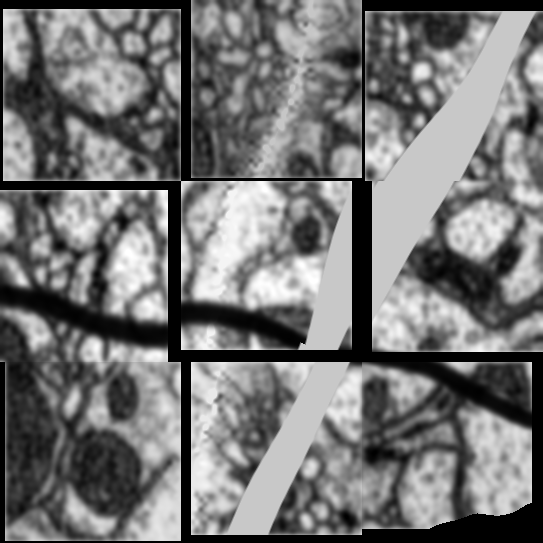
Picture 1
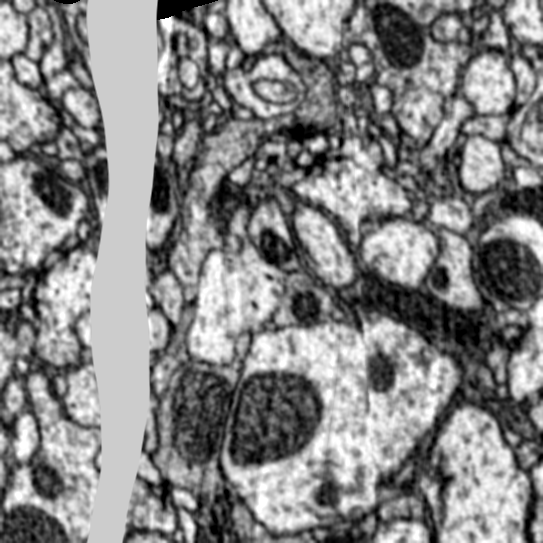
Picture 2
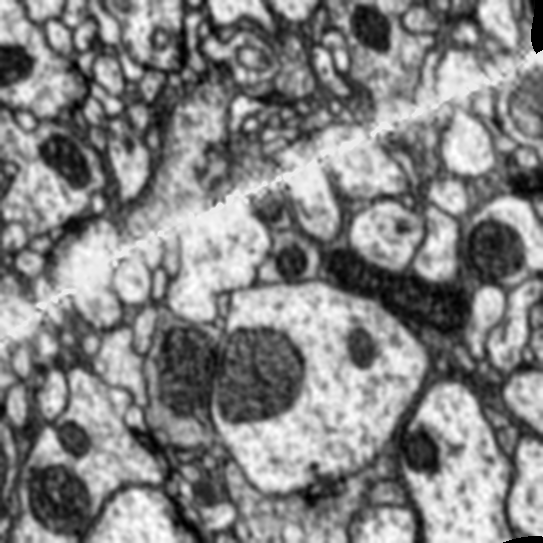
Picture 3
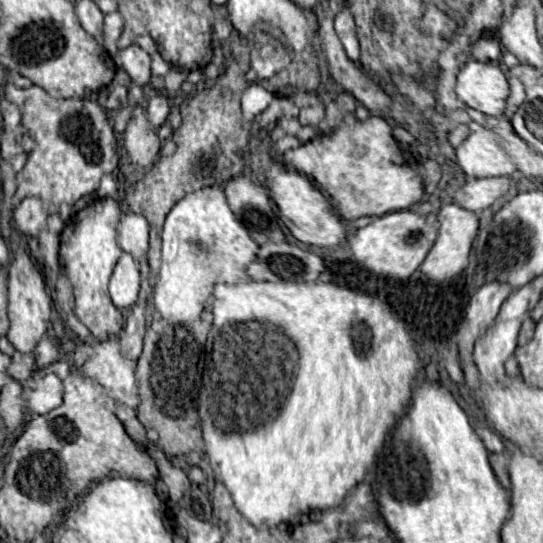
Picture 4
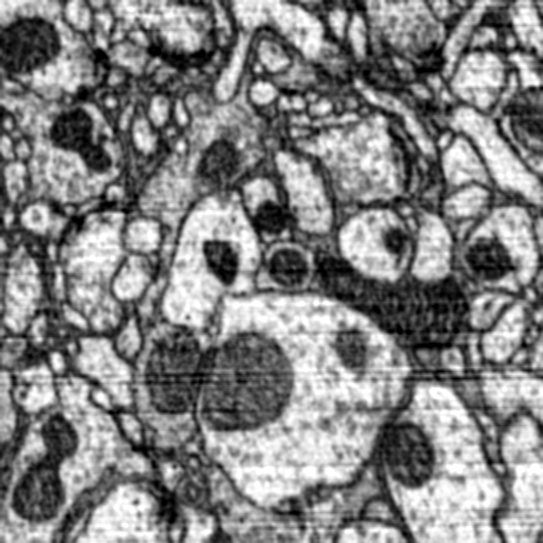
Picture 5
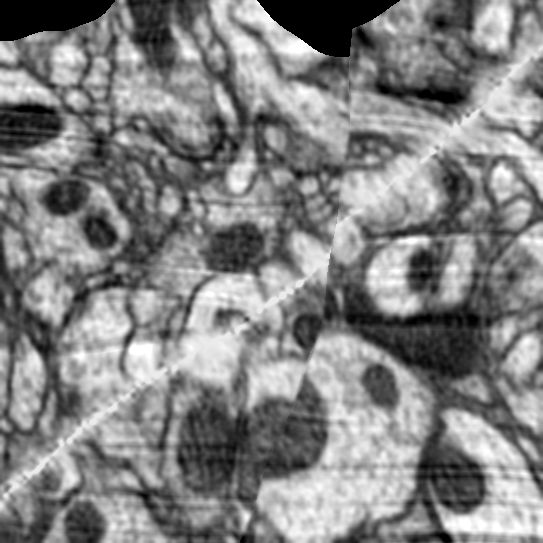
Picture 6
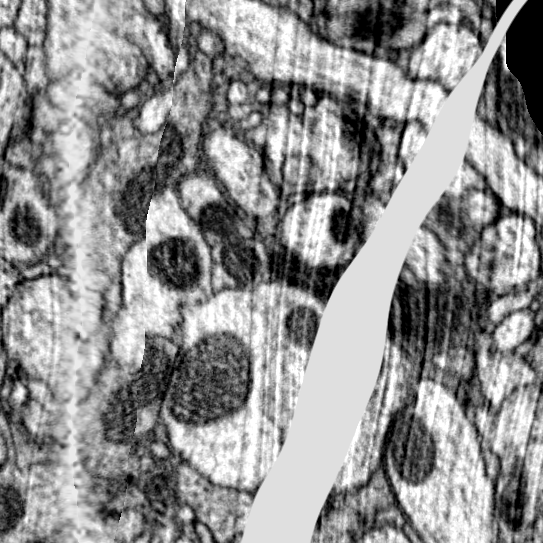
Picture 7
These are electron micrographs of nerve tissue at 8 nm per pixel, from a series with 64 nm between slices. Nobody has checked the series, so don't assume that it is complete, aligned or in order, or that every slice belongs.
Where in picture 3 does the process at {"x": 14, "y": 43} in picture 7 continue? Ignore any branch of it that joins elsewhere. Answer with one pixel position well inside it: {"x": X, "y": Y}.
{"x": 61, "y": 37}

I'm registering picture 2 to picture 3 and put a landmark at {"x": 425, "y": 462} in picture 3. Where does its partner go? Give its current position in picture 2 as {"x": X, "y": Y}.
{"x": 441, "y": 481}

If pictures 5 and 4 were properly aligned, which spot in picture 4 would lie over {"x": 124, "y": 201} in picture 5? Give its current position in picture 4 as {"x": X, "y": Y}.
{"x": 114, "y": 196}

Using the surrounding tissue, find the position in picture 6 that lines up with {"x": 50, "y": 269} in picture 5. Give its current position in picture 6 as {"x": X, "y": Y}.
{"x": 55, "y": 361}

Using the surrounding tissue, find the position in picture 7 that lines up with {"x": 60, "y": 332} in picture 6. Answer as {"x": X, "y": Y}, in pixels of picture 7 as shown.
{"x": 5, "y": 308}

